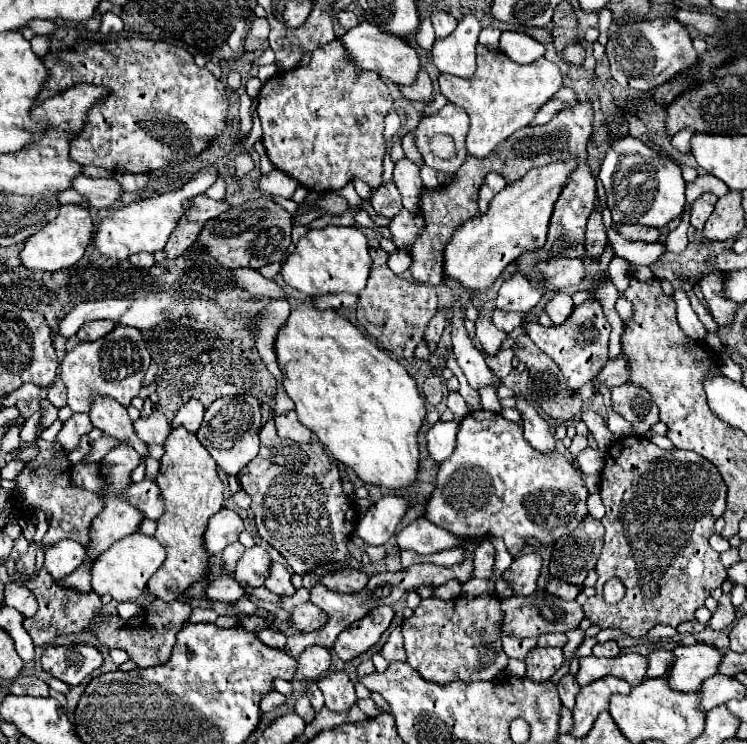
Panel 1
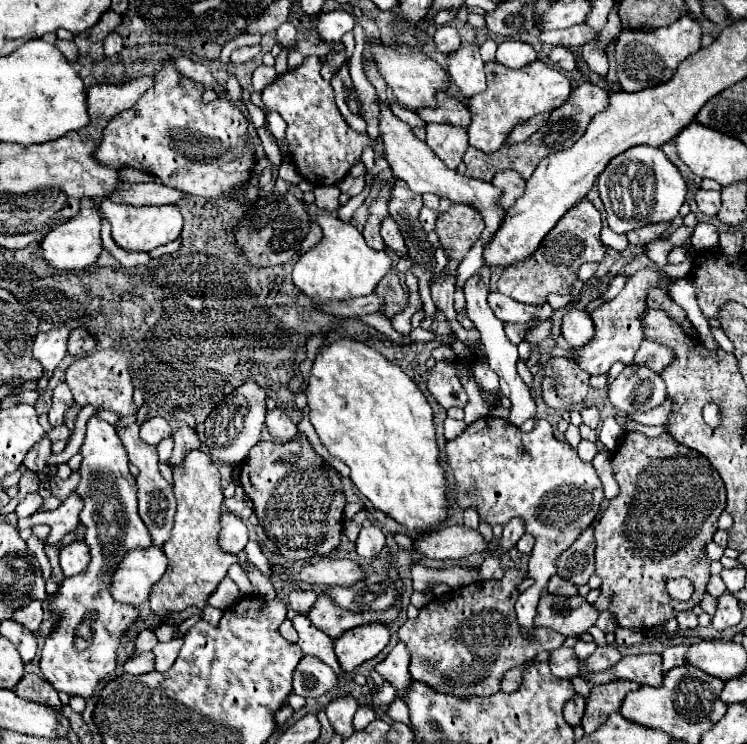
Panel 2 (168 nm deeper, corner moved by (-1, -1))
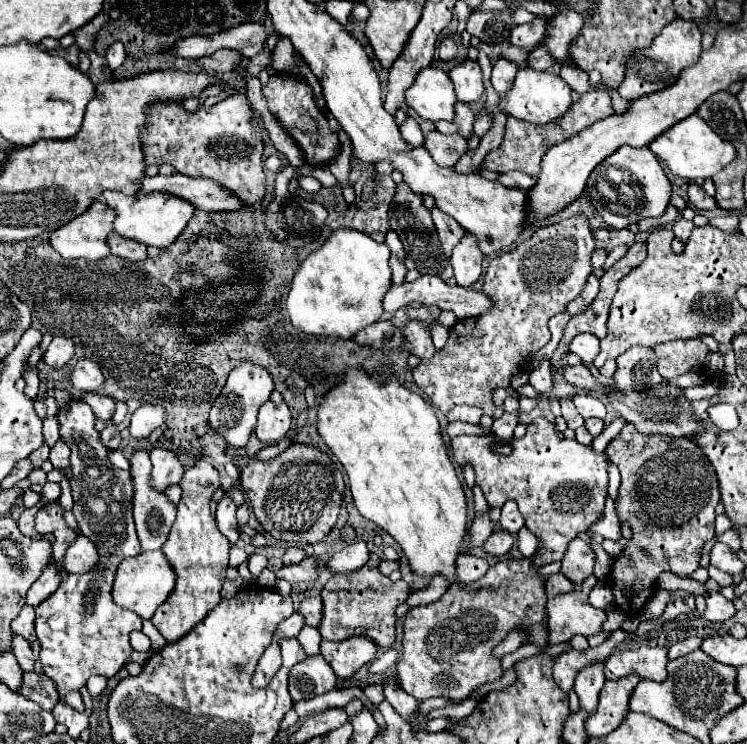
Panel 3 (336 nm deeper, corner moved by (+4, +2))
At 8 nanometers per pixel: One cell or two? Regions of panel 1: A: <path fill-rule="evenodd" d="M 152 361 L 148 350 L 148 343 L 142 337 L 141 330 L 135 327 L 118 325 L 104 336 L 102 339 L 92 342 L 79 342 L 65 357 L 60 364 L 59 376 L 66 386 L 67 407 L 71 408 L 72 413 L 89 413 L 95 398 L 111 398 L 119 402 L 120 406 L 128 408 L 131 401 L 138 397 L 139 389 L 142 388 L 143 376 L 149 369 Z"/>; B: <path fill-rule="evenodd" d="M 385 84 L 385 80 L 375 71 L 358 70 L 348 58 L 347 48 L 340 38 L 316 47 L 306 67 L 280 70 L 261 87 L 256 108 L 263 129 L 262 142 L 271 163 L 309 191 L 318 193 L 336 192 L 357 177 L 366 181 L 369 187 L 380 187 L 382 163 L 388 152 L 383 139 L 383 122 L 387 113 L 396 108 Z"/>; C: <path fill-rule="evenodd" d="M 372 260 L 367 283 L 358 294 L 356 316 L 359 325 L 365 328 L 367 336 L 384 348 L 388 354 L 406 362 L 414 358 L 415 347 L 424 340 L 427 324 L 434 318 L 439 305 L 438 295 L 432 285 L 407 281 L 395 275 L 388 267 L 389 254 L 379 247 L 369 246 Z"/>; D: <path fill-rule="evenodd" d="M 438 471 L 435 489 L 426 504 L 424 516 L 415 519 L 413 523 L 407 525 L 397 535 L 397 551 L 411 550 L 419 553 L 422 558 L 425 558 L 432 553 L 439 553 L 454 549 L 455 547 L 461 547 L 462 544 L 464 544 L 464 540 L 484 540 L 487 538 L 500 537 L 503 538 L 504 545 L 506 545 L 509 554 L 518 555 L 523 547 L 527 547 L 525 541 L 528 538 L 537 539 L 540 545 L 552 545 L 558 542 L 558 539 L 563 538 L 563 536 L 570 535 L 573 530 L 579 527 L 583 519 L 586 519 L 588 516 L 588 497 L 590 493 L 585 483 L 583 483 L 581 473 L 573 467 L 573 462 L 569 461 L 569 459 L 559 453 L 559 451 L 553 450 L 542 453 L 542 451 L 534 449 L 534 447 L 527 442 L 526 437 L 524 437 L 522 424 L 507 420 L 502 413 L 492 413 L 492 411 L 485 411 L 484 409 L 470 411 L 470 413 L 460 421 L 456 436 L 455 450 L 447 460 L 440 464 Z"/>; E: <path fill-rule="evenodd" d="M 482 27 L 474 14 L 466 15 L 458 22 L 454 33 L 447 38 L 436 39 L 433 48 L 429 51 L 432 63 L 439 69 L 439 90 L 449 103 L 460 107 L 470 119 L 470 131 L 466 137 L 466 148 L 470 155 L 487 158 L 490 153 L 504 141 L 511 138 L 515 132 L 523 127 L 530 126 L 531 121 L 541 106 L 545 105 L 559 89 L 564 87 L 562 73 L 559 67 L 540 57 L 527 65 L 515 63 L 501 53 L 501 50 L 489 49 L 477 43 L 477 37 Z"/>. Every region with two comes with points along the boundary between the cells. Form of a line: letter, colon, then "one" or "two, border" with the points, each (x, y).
A: one
B: one
C: one
D: two, border (423, 516), (446, 530), (453, 531), (464, 539)
E: two, border (478, 44), (475, 48), (475, 70), (472, 77), (461, 78), (447, 72), (440, 73)

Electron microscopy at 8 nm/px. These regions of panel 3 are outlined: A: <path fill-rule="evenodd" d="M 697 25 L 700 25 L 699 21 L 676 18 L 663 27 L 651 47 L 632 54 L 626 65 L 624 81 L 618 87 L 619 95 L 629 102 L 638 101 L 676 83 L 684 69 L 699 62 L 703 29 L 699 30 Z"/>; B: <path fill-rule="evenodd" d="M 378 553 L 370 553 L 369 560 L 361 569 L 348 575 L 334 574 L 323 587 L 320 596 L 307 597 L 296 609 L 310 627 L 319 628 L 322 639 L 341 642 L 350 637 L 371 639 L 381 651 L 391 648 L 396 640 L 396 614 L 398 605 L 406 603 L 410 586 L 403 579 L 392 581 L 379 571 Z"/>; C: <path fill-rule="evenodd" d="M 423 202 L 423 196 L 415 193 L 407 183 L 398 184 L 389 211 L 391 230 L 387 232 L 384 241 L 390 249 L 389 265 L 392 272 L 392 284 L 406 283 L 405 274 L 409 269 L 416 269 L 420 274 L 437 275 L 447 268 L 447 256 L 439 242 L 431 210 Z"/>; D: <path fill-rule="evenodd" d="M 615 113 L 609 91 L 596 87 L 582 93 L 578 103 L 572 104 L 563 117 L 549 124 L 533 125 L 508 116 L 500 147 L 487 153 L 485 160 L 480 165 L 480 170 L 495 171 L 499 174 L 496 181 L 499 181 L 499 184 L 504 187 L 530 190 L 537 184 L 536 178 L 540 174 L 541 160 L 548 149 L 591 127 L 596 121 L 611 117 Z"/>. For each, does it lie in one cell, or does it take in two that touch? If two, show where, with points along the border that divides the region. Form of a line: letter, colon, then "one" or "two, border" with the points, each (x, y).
A: one
B: two, border (321, 596), (322, 617), (319, 627)
C: two, border (391, 230), (398, 236), (403, 247), (405, 254), (403, 262), (408, 269)
D: two, border (499, 174), (518, 169), (536, 177)

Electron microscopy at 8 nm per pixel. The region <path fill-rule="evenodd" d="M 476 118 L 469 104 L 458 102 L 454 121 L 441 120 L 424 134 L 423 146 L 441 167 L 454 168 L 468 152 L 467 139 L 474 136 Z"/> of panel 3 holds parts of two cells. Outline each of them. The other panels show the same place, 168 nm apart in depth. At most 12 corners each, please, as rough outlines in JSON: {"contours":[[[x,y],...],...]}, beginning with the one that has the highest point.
{"contours":[[[458,102],[454,121],[432,125],[444,135],[474,136],[476,118],[469,104]],[[431,128],[423,146],[441,167],[454,168],[468,152],[459,134]]]}

